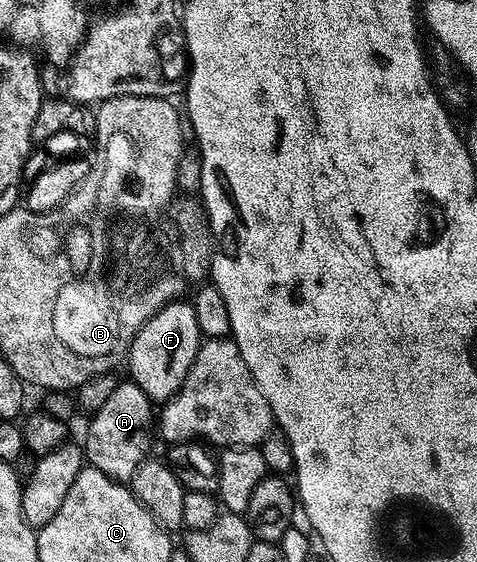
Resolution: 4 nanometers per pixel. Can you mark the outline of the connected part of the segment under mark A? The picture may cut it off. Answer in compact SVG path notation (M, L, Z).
M131 380L117 381L114 393L106 399L106 404L98 408L92 415L92 423L88 426L88 435L82 441L82 449L87 465L98 468L115 482L131 483L134 472L138 472L140 463L149 457L154 438L153 399L138 388Z

